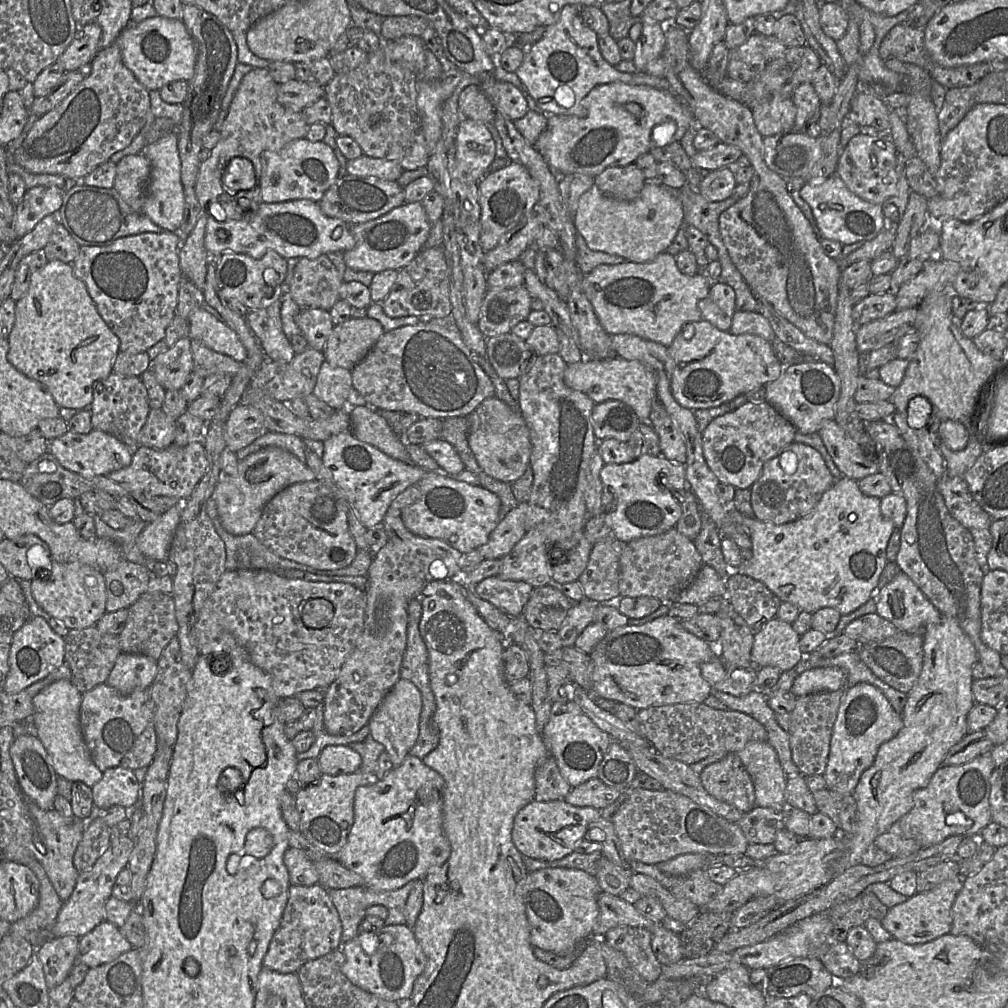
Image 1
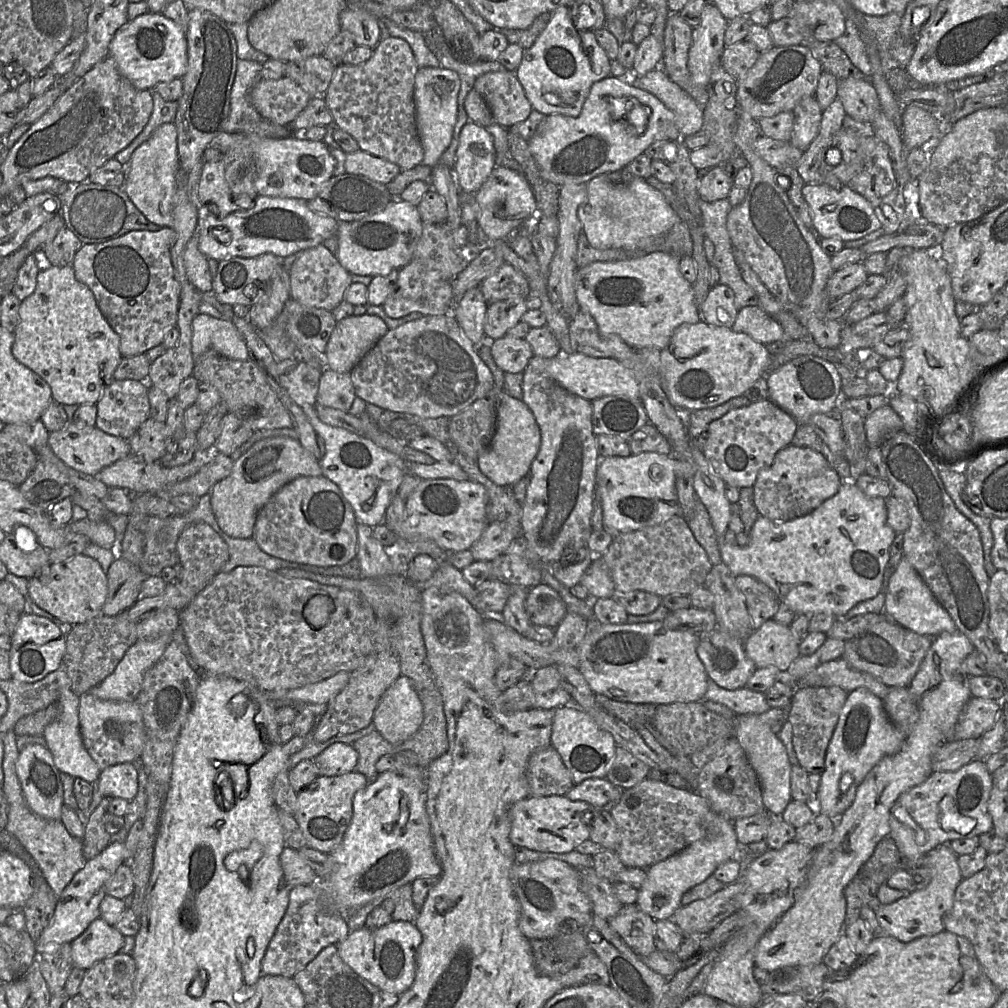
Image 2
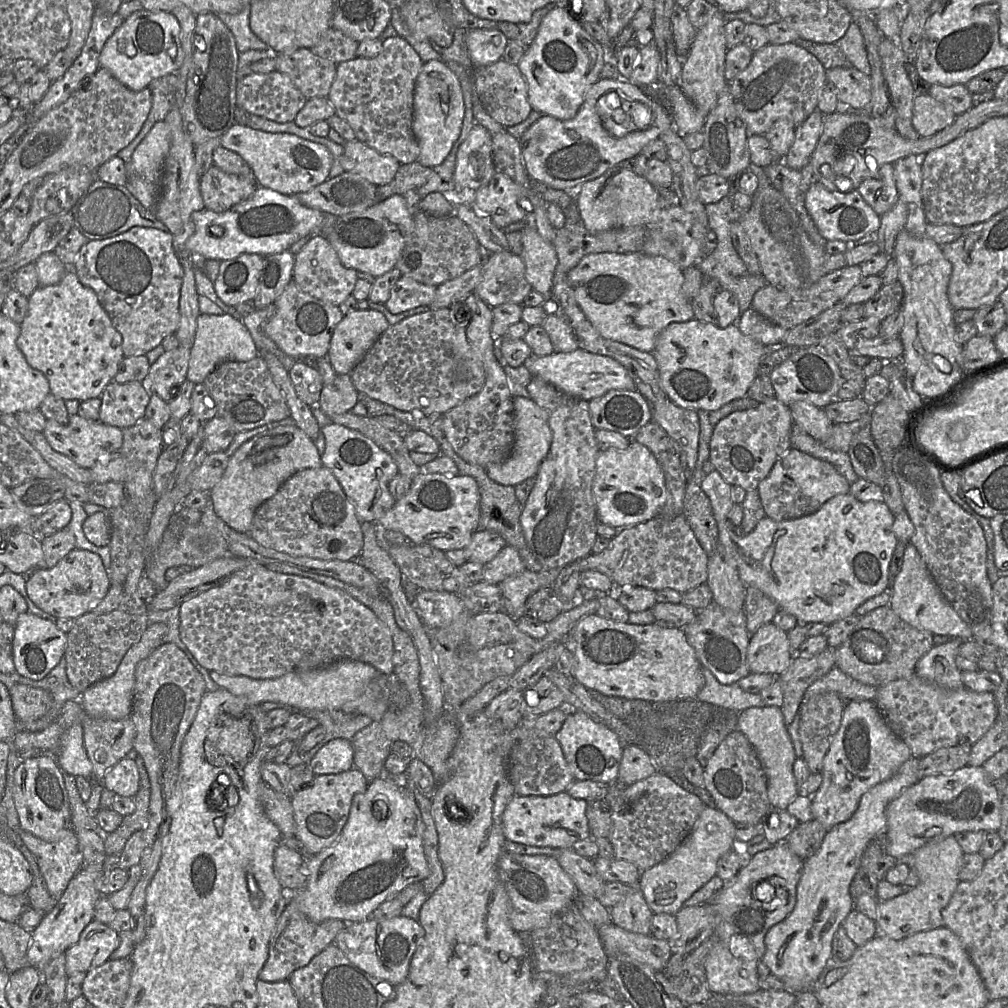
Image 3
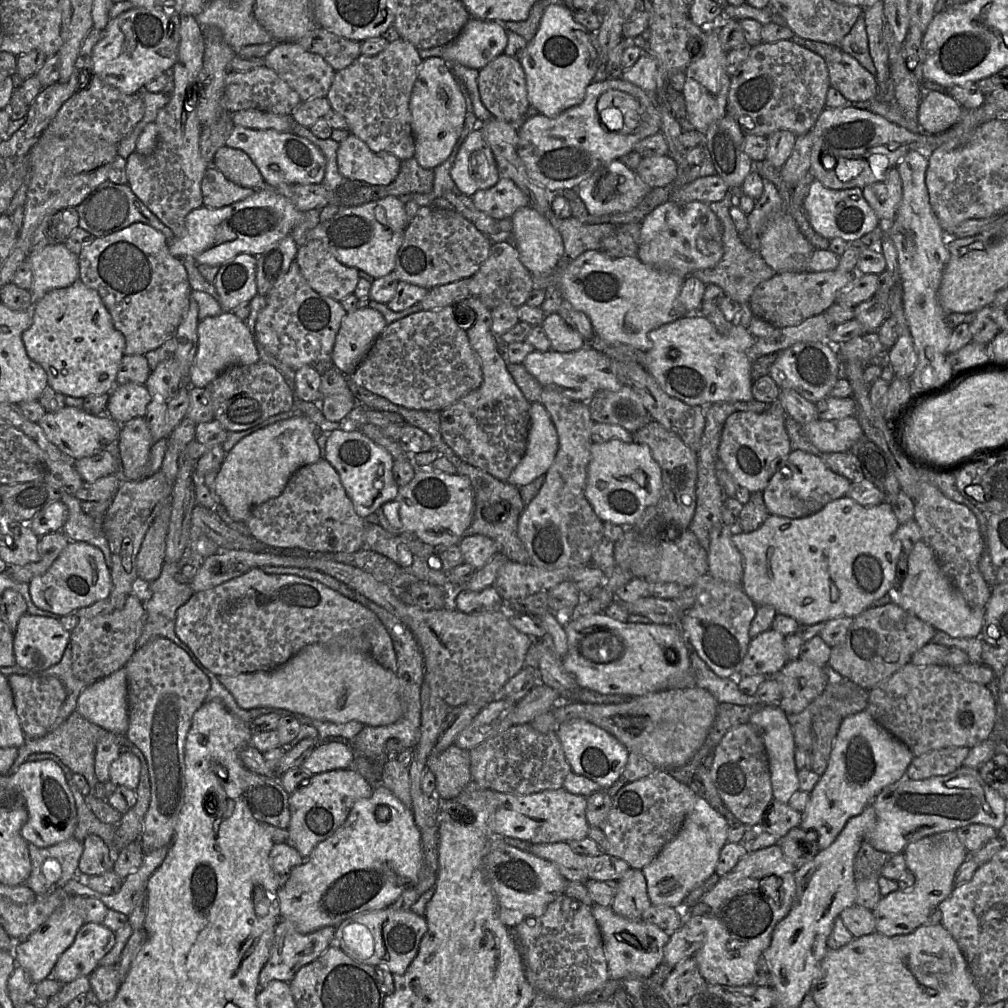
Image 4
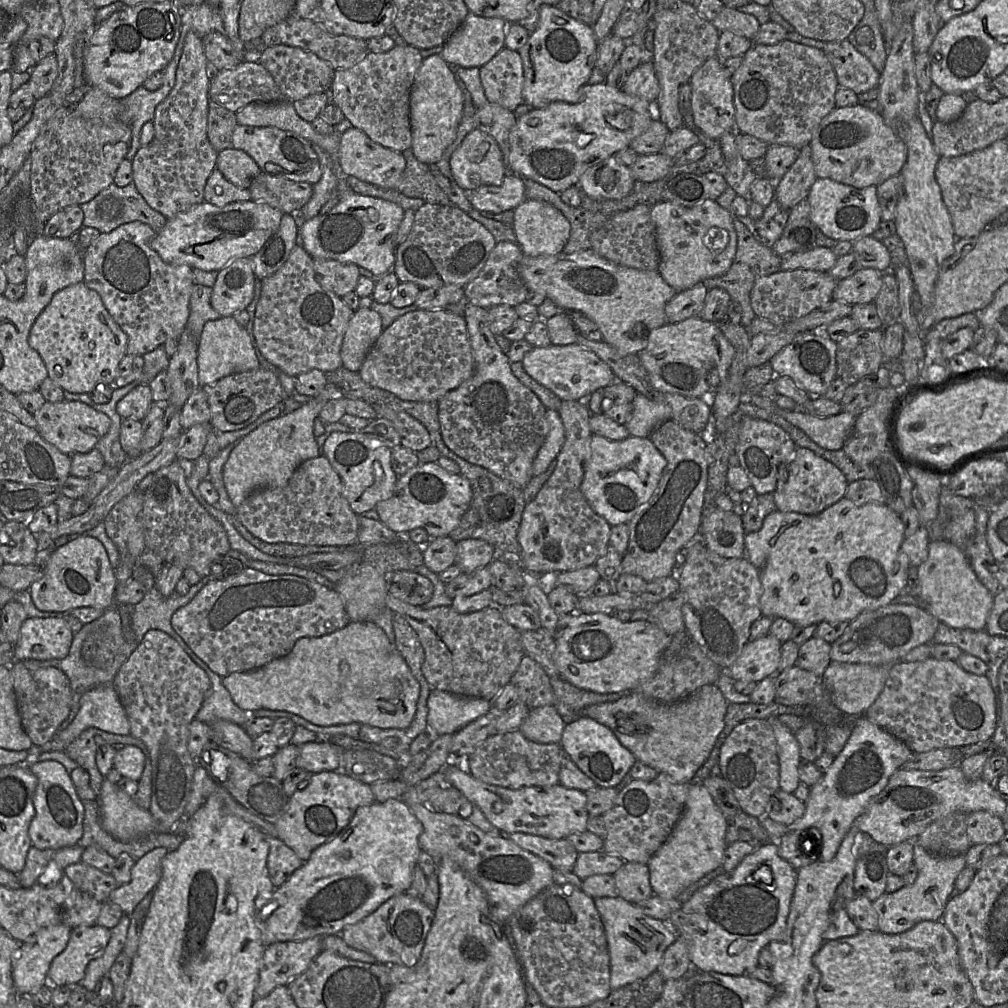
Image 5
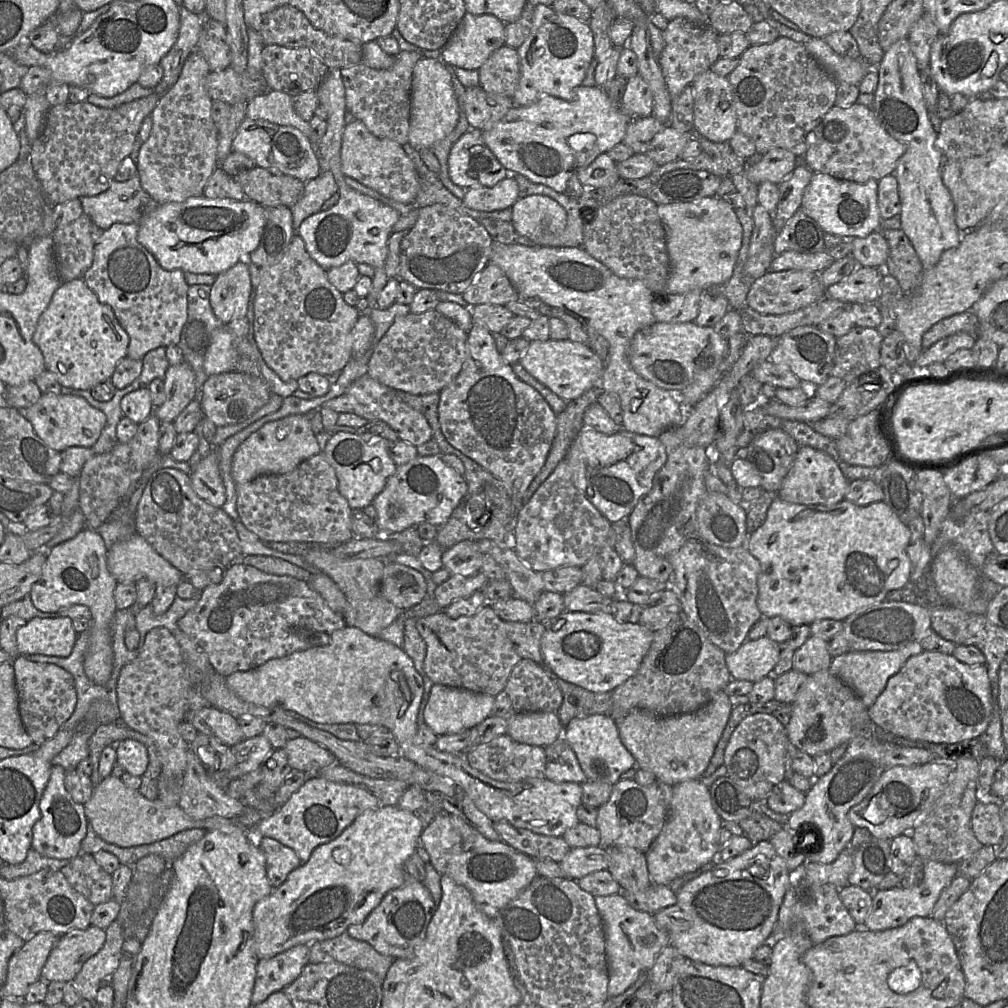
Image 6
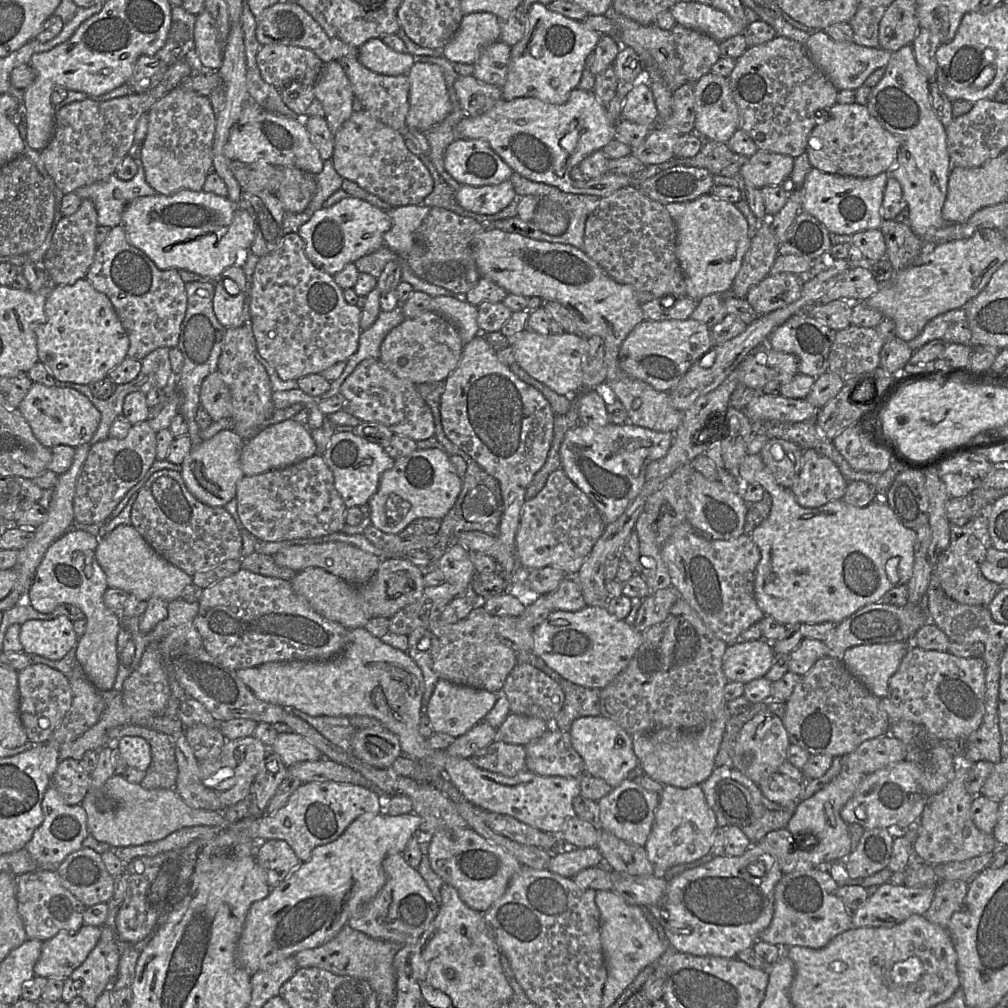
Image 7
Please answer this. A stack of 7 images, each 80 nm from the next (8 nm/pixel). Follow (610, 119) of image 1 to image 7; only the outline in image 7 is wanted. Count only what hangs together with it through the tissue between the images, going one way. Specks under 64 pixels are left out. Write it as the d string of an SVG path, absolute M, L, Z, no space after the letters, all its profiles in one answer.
M575 88L568 100L560 105L548 104L537 98L515 98L511 101L504 99L497 102L485 113L470 117L465 115L455 127L456 139L481 139L489 143L490 147L514 170L535 182L545 183L557 187L565 193L583 193L600 198L614 191L631 185L632 176L606 173L598 178L575 181L571 178L571 170L580 162L597 150L603 149L610 141L617 137L617 123L610 120L607 107L595 96L593 91Z

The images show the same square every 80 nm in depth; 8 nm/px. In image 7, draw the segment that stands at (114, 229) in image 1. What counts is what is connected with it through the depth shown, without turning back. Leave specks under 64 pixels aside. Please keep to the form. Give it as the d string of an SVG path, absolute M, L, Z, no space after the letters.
M142 165L128 181L120 180L115 173L94 184L74 191L82 199L90 199L97 211L97 224L115 227L122 224L122 214L134 199L154 196L157 192L147 183Z

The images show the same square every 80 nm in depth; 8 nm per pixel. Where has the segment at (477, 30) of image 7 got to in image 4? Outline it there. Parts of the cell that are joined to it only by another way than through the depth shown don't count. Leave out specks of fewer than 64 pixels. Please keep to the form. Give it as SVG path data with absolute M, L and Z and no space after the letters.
M471 16L457 37L443 46L441 58L480 70L504 52L507 40L507 30L500 24Z

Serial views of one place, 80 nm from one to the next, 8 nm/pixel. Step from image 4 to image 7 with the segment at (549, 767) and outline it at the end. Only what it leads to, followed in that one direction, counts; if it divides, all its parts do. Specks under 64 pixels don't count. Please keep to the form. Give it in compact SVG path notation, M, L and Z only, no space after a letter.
M493 741L476 751L471 762L478 768L507 777L513 777L526 768L526 752L522 745Z

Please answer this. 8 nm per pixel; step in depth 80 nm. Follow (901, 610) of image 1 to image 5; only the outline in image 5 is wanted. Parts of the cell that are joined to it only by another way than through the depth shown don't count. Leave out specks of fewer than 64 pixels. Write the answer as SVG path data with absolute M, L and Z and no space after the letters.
M944 539L929 542L927 559L917 567L916 585L907 594L919 597L924 602L924 610L939 622L958 629L984 629L993 604L993 595L978 579L965 551Z

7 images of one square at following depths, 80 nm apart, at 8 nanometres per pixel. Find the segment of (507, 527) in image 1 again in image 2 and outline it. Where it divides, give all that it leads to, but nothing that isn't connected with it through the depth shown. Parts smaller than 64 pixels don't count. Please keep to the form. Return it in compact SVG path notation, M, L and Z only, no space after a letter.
M501 522L487 525L470 551L476 561L492 561L503 554L516 537Z

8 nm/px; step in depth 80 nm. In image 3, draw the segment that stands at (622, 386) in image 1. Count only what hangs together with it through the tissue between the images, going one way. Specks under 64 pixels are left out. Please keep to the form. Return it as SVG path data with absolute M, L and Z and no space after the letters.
M577 348L571 352L554 352L550 355L529 357L524 366L568 395L590 401L610 390L635 390L629 371L617 360Z

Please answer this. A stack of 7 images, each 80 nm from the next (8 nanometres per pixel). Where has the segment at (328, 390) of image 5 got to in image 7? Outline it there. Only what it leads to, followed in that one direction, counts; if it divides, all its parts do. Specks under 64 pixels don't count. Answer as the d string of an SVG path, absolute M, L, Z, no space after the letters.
M289 419L271 425L249 441L245 441L241 452L240 463L244 476L253 476L300 463L316 454L317 446L310 430L306 426Z

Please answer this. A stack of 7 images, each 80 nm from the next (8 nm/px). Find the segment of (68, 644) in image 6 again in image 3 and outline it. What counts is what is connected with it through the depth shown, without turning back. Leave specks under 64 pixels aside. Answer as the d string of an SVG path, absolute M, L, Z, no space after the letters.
M30 612L19 614L14 625L12 642L15 671L32 680L41 680L59 663L64 655L66 642L67 633L61 631L49 619Z

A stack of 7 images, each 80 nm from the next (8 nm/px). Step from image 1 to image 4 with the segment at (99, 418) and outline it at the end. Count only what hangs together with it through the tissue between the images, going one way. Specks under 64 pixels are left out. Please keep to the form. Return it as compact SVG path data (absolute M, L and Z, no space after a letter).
M117 384L109 393L106 410L111 419L123 425L134 418L144 418L152 399L145 384Z

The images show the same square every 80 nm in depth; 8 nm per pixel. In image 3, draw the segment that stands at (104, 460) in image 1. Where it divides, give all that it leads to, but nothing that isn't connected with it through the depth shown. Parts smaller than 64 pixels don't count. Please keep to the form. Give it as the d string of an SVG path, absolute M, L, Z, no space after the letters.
M78 414L69 416L66 424L60 424L55 420L46 420L43 433L55 451L86 469L91 469L102 457L119 452L123 444L123 434L120 428L106 425L99 420L87 420Z

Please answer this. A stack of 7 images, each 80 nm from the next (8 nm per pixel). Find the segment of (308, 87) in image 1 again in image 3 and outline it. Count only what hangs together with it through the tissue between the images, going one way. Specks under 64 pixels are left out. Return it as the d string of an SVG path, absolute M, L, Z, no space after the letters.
M278 71L266 74L251 73L237 80L236 105L251 114L275 122L285 123L294 121L297 113L306 101L305 96L295 87L290 78Z

